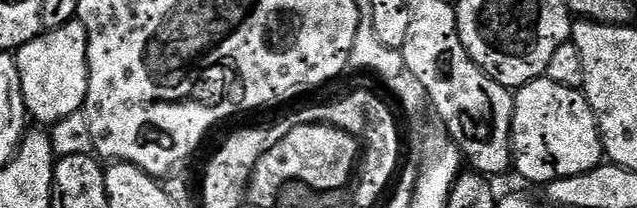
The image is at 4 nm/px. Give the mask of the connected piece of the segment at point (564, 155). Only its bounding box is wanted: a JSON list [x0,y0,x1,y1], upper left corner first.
[512,78,603,186]

